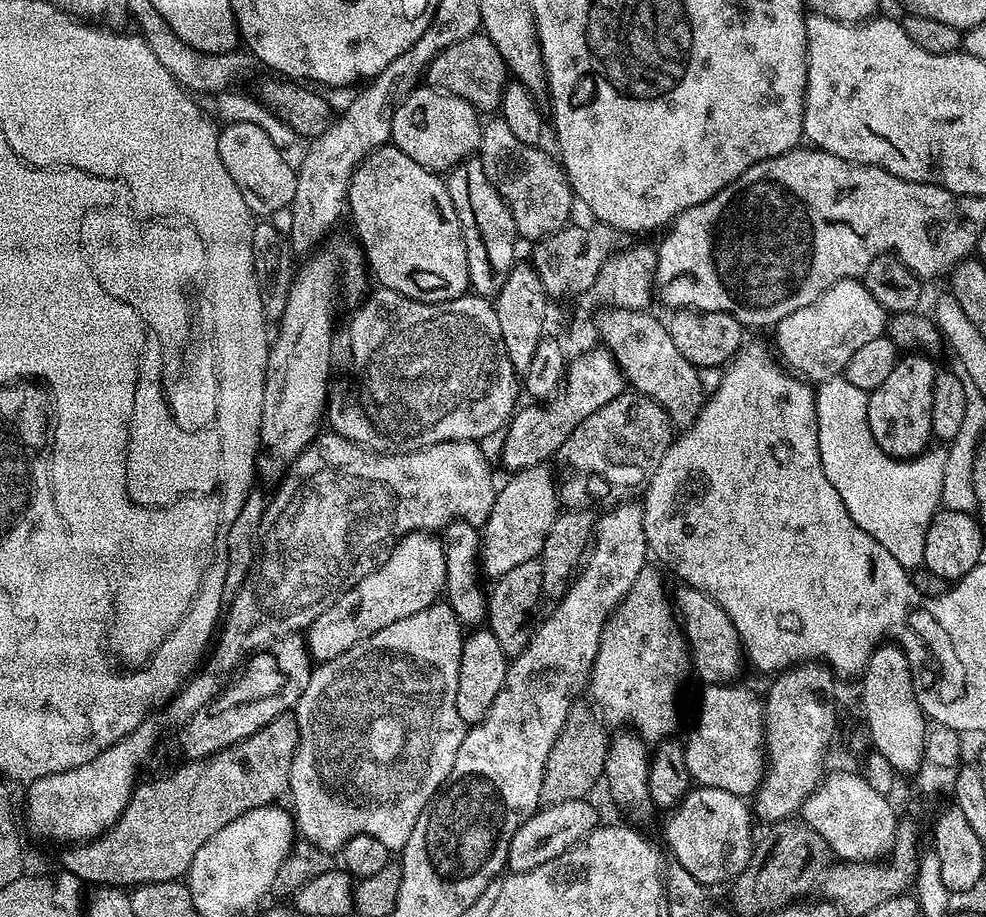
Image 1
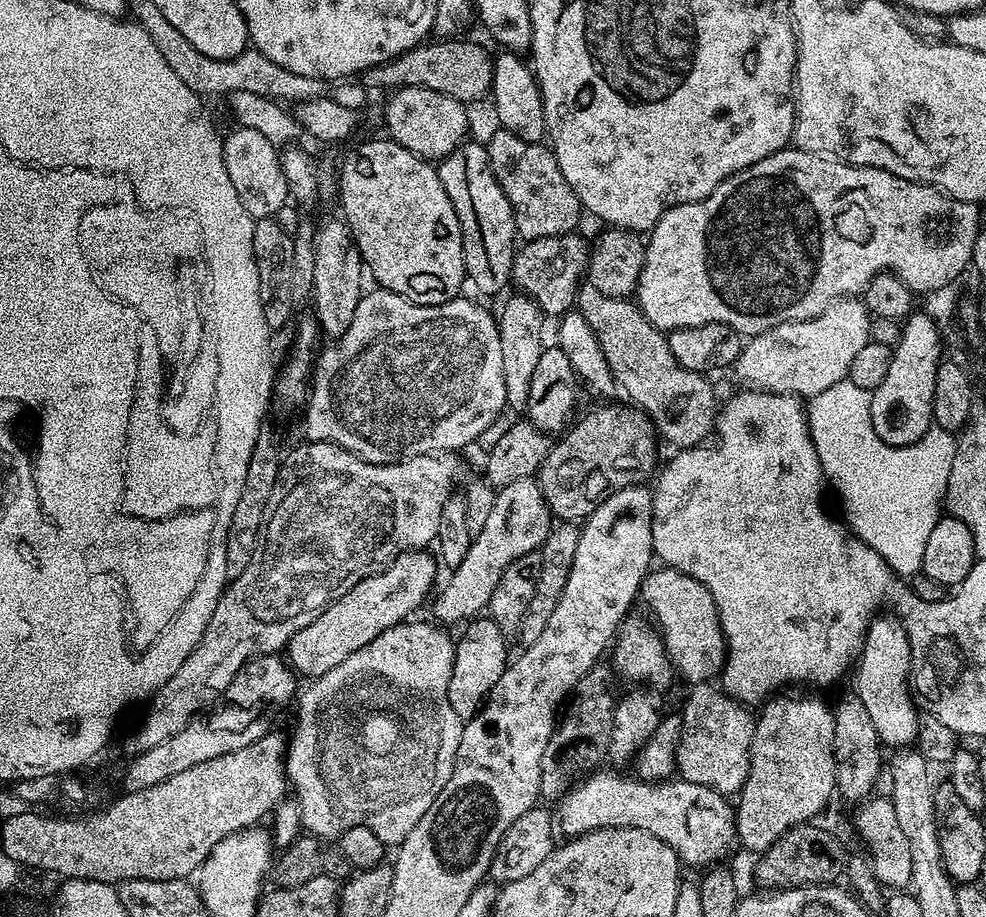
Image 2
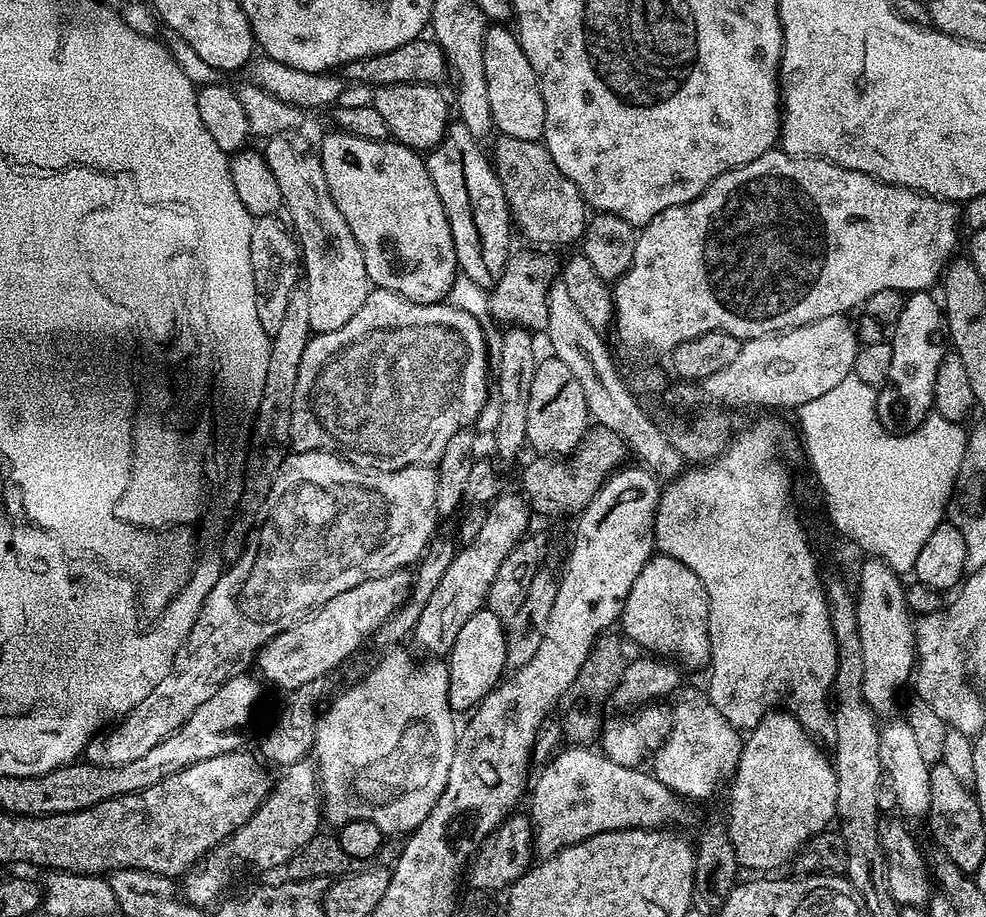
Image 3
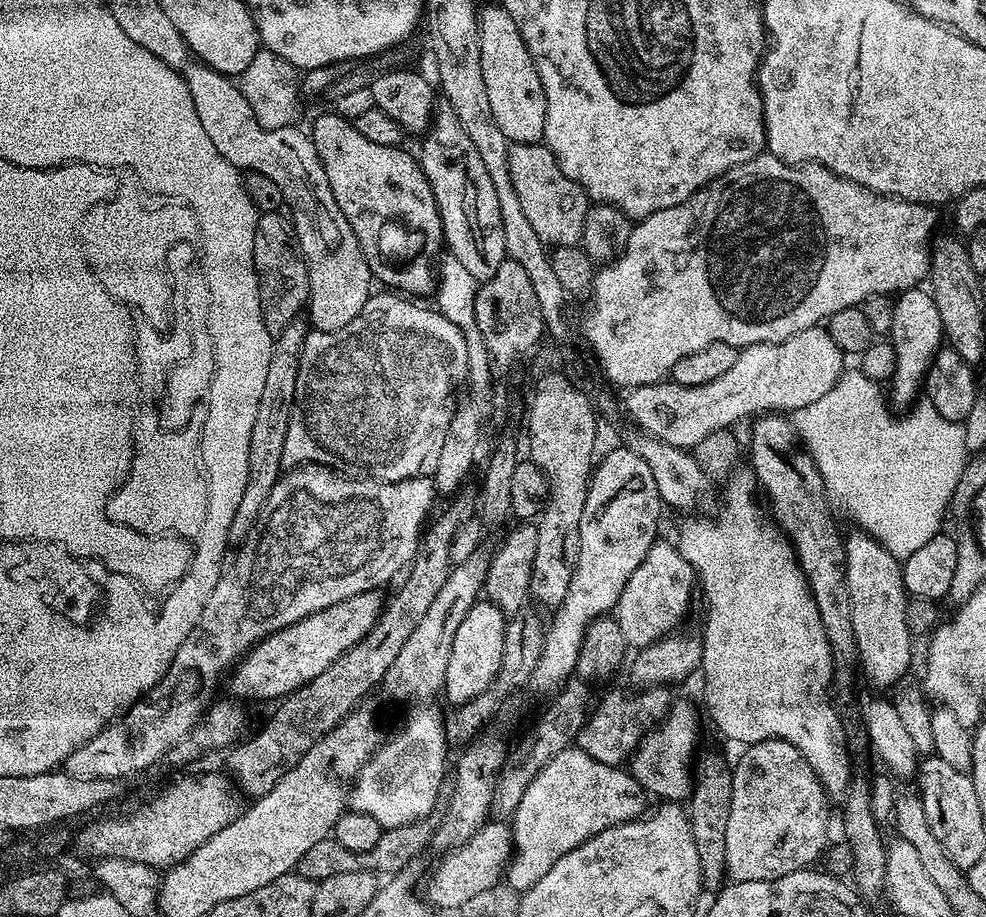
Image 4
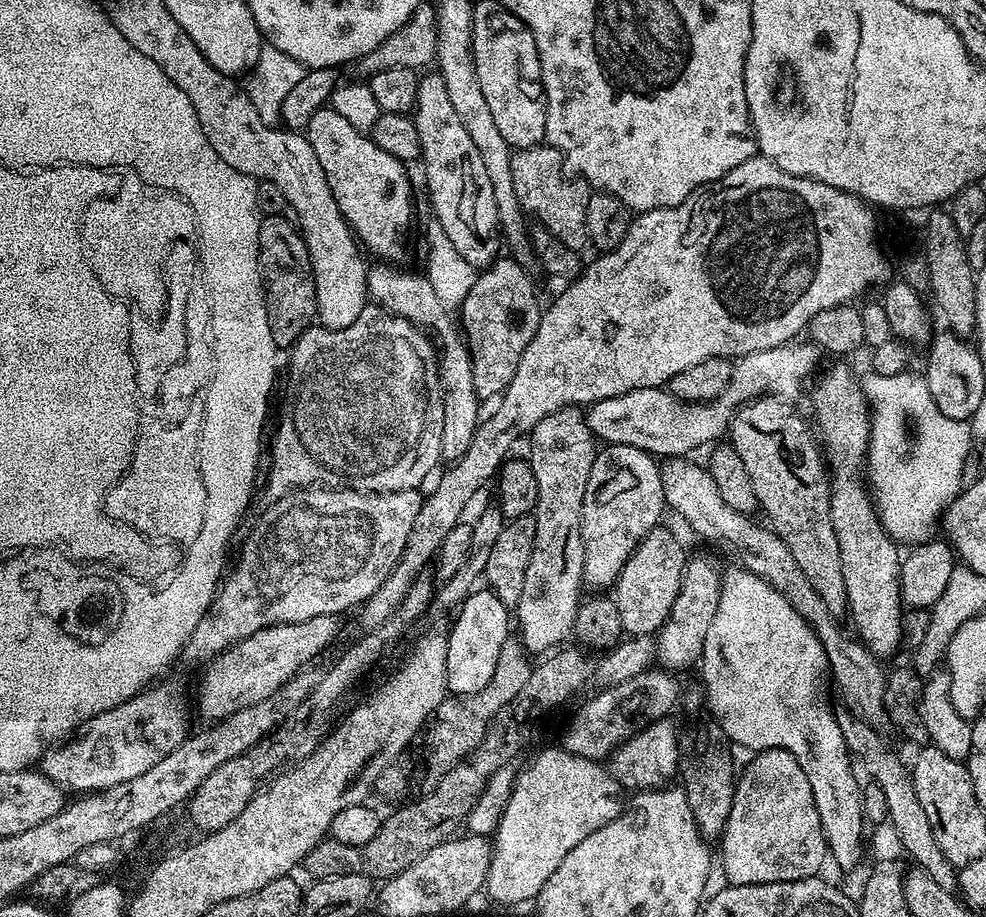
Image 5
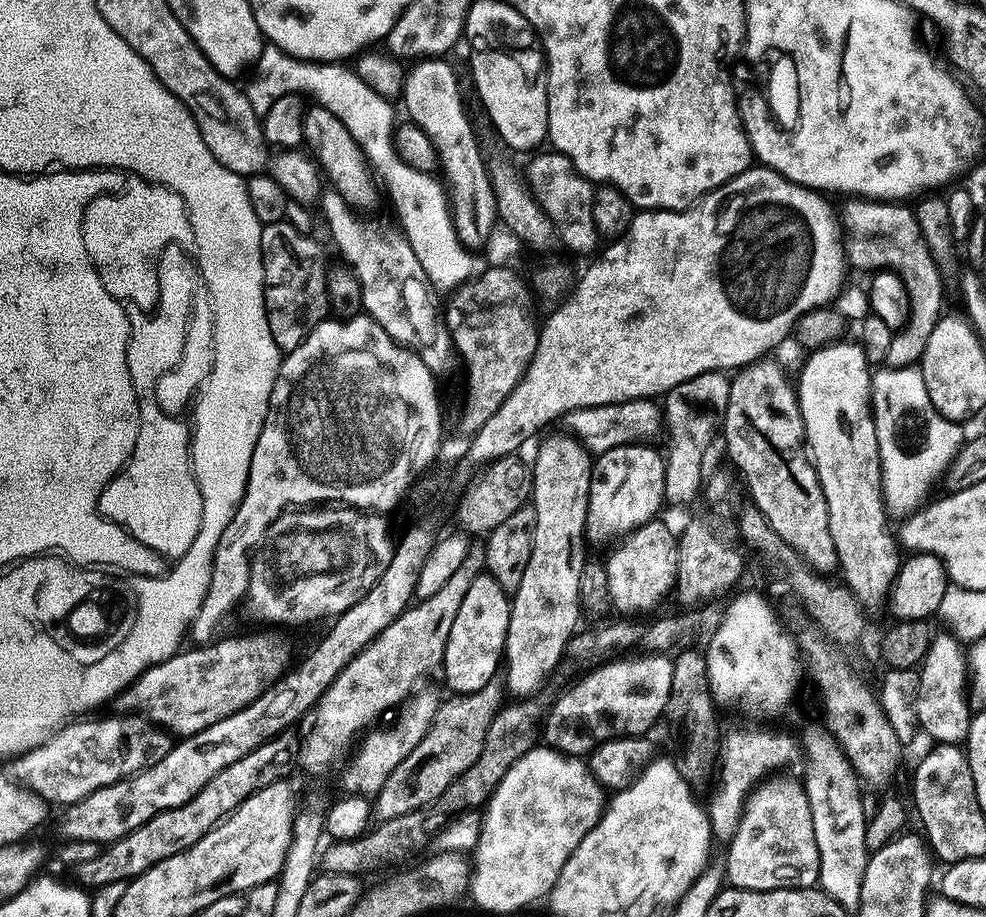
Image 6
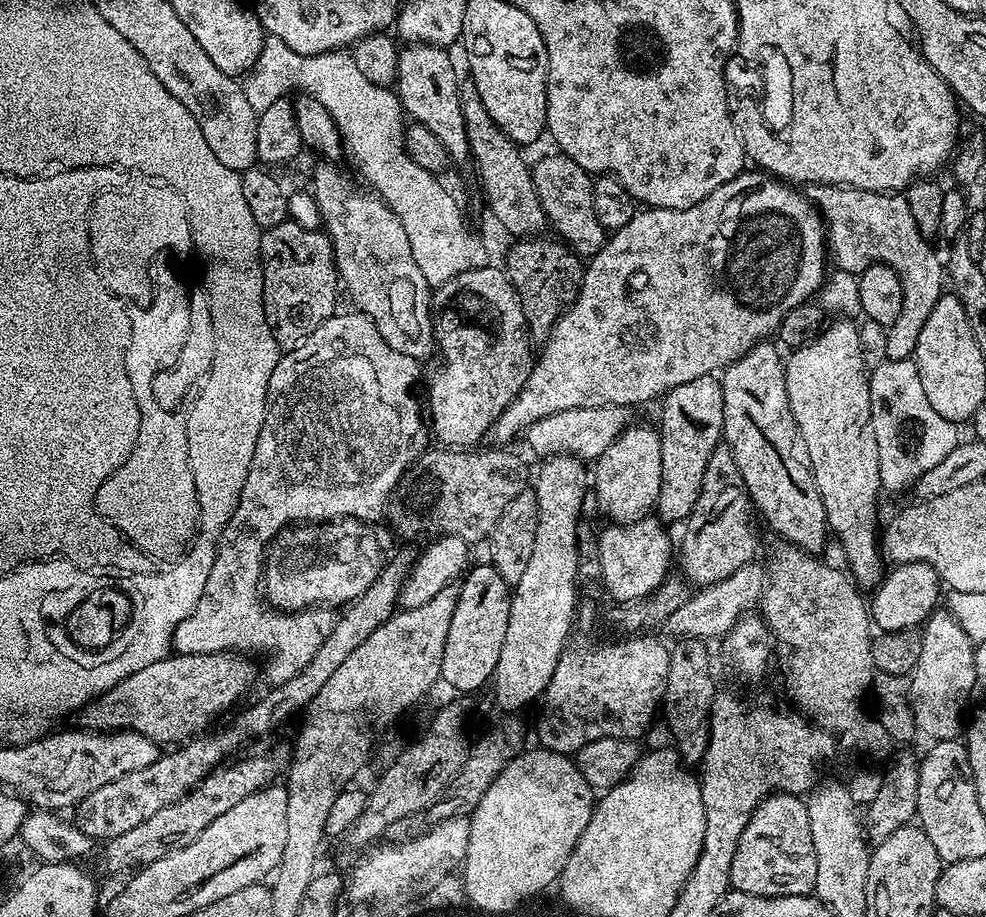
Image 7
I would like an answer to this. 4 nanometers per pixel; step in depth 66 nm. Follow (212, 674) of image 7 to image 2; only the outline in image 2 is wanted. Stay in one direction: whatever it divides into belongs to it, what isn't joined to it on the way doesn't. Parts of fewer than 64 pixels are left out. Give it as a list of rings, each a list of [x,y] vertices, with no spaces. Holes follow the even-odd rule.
[[[431,551],[403,552],[379,576],[358,582],[350,591],[342,594],[340,600],[334,601],[321,615],[316,616],[310,626],[302,626],[300,632],[292,635],[290,667],[293,673],[319,674],[334,670],[338,662],[354,654],[356,648],[366,646],[378,638],[378,634],[397,623],[398,618],[411,617],[412,608],[418,607],[420,600],[427,598],[428,584],[436,580],[436,566],[438,560]]]

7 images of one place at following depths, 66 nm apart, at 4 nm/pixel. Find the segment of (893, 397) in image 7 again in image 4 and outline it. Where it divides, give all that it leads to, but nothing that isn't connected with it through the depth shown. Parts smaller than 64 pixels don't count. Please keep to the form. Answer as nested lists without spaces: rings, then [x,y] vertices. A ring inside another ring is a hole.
[[[845,371],[832,390],[803,408],[794,409],[790,419],[799,443],[822,474],[829,504],[841,517],[849,516],[859,531],[875,538],[893,558],[903,562],[941,531],[944,511],[949,511],[970,453],[961,421],[938,414],[927,398],[898,414],[902,416],[892,416],[893,409],[886,399],[885,389],[883,392],[880,388],[883,387],[866,378],[864,372]]]

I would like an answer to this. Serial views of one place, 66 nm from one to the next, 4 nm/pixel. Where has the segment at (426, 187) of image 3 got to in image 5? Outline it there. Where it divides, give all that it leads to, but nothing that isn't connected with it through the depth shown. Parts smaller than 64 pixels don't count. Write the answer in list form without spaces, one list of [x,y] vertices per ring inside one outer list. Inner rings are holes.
[[[331,106],[319,108],[310,118],[306,135],[310,146],[314,146],[314,154],[318,162],[322,162],[322,170],[326,174],[326,182],[330,182],[330,190],[334,194],[334,202],[338,202],[338,210],[342,210],[344,221],[352,229],[357,241],[365,249],[368,248],[384,262],[400,266],[404,255],[408,252],[408,235],[412,232],[412,219],[416,216],[416,208],[412,205],[412,180],[408,177],[409,169],[398,158],[386,154],[372,141],[371,135],[361,129],[350,126],[342,114]]]

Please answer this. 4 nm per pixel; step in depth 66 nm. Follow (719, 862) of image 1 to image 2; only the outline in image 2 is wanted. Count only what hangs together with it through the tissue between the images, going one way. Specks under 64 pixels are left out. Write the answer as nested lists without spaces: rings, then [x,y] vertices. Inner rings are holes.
[[[596,770],[585,775],[558,800],[560,806],[558,828],[559,831],[561,828],[565,832],[565,837],[585,836],[587,832],[596,832],[600,828],[641,828],[646,830],[646,834],[654,834],[654,838],[662,838],[662,842],[673,848],[687,867],[689,864],[692,868],[700,868],[699,870],[725,861],[722,859],[734,846],[737,847],[735,807],[723,793],[714,791],[710,786],[702,786],[679,778],[671,782],[645,782],[632,774],[623,776],[620,773],[623,771],[620,770],[602,771]]]

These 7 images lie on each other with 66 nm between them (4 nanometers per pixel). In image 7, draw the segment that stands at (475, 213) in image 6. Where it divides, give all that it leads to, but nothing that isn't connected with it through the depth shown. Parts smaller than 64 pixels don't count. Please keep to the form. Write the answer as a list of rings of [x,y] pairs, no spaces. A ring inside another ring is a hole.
[[[408,46],[400,52],[398,74],[394,91],[400,98],[400,107],[415,123],[425,124],[442,142],[453,165],[468,164],[471,148],[467,142],[466,123],[463,121],[463,106],[460,98],[461,81],[456,80],[456,68],[449,53],[443,48]]]

